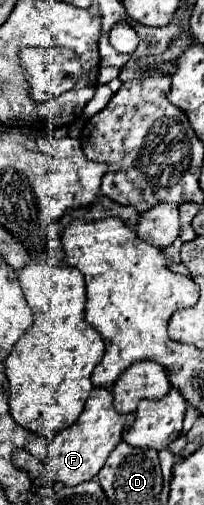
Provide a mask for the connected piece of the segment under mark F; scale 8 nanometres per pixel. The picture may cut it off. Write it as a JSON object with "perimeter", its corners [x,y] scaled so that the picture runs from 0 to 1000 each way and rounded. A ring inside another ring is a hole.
{"perimeter":[[[456,770],[387,834],[348,842],[338,850],[299,853],[250,873],[230,901],[240,941],[260,941],[260,949],[299,952],[328,964],[368,964],[377,956],[456,949],[515,921],[515,909],[534,905],[534,897],[593,873],[603,853],[642,846],[642,838],[652,838],[642,822],[593,822],[554,810],[554,790],[544,790],[534,770]]]}

